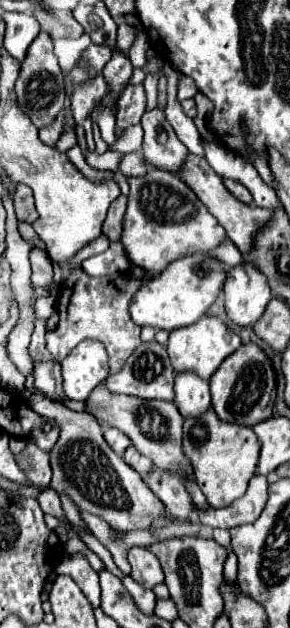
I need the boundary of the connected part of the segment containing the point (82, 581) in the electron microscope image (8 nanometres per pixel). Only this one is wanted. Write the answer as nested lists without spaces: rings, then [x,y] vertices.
[[[82,552],[80,554],[72,554],[68,558],[62,558],[62,562],[56,566],[56,572],[70,576],[80,586],[80,590],[90,600],[90,604],[94,608],[100,606],[98,574],[92,570],[92,566],[88,564],[88,560],[86,560],[86,556]]]

